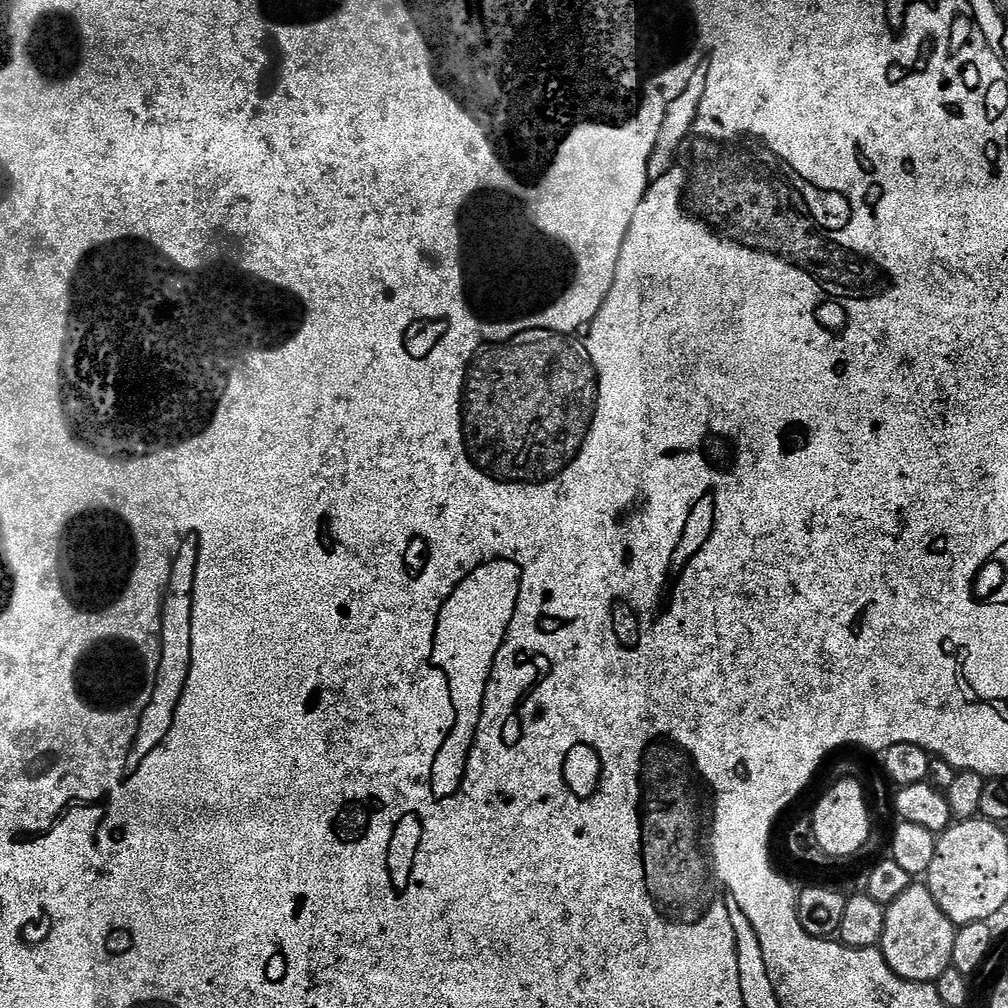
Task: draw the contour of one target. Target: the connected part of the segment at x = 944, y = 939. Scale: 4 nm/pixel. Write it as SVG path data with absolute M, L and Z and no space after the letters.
M914 882L898 898L894 898L892 904L885 907L884 913L886 926L882 930L878 947L884 953L886 962L890 970L894 970L894 974L919 984L930 984L935 982L946 969L952 967L957 925L952 924L950 918L946 918L946 914L942 914L938 902L934 902L934 894L930 894L927 883Z

